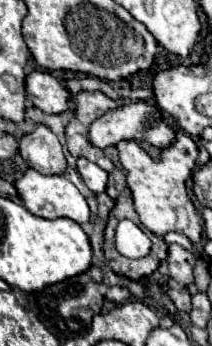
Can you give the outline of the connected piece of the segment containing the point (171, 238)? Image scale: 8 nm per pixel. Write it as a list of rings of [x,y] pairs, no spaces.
[[[168,232],[168,234],[164,236],[164,242],[166,242],[166,244],[180,244],[182,248],[192,250],[192,242],[190,242],[184,234],[178,234],[178,232]]]

